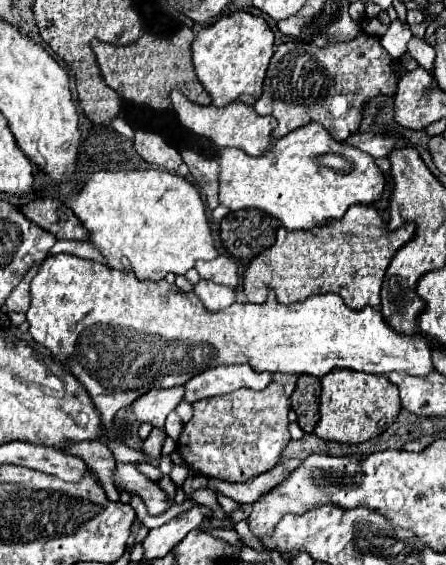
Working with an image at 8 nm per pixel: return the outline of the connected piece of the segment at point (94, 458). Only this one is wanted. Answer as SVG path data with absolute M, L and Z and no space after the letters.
M79 441L79 443L71 443L69 447L65 445L63 451L81 457L97 473L97 479L101 479L107 497L111 501L119 501L119 493L117 493L117 489L113 485L115 457L105 445L101 445L99 441Z

